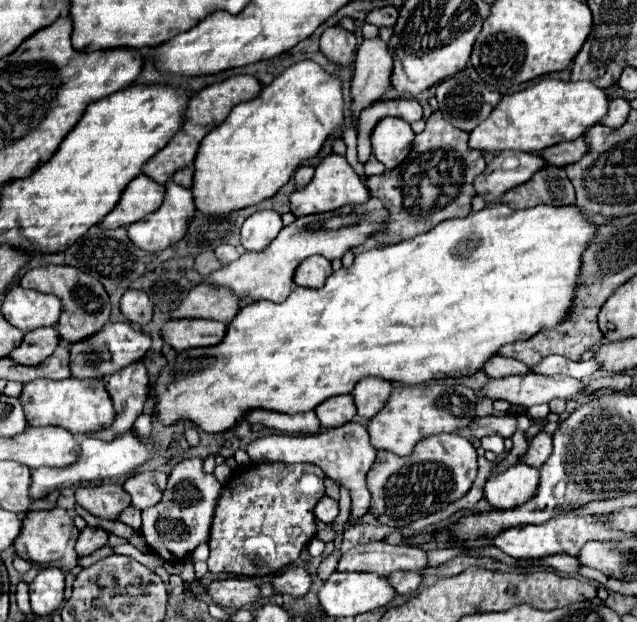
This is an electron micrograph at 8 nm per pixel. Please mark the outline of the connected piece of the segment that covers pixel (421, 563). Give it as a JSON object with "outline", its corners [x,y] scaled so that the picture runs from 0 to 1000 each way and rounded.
{"outline":[[[606,871],[562,875],[543,887],[527,916],[537,920],[587,920],[609,926],[615,920],[662,920],[672,913],[672,887],[659,878],[612,878]]]}

